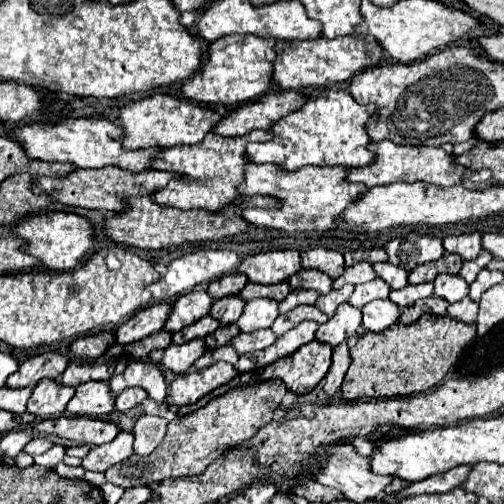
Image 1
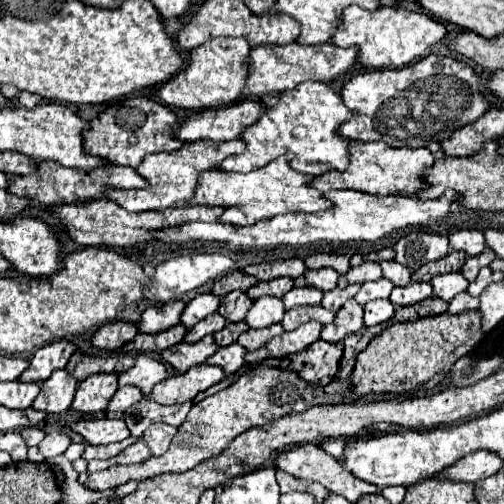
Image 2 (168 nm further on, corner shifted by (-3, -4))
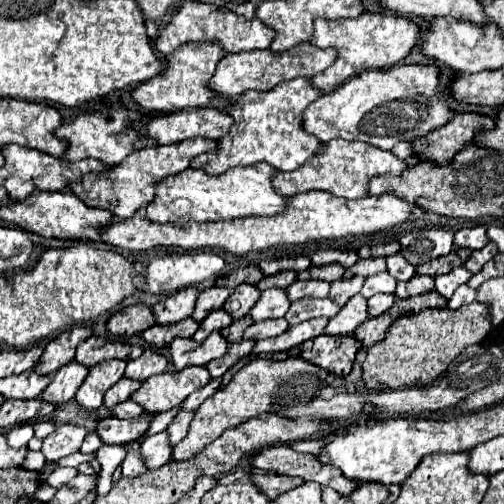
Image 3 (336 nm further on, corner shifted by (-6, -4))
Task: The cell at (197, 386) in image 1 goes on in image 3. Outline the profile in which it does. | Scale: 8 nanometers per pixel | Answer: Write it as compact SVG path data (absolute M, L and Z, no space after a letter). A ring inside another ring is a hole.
M188 367L174 373L162 373L142 381L140 389L132 393L132 401L148 413L162 413L180 405L190 393L210 381L206 367Z

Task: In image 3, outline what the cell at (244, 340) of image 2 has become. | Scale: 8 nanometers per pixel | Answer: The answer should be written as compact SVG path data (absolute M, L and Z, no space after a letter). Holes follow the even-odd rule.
M266 319L266 321L258 321L254 325L250 325L244 331L244 339L268 339L268 337L278 337L288 329L288 321L286 319Z

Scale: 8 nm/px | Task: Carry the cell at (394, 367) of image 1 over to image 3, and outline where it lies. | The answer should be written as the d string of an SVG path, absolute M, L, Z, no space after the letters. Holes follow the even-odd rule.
M470 303L456 311L444 309L424 309L420 313L398 317L386 339L372 345L366 353L366 361L362 365L364 381L368 389L386 391L400 387L424 387L432 383L450 361L454 361L462 349L472 343L482 343L490 333L490 311L486 303Z

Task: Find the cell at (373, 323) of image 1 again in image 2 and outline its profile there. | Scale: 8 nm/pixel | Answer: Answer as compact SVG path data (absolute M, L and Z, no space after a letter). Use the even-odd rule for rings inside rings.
M381 299L381 301L371 301L365 305L365 325L367 327L375 327L381 325L385 321L389 321L393 317L393 305L389 299Z

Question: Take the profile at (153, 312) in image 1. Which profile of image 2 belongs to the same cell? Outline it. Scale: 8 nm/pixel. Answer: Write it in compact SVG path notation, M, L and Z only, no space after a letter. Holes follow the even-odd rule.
M169 301L169 305L145 309L141 321L137 323L139 333L161 333L165 329L171 329L173 325L179 323L183 307L185 307L183 301Z

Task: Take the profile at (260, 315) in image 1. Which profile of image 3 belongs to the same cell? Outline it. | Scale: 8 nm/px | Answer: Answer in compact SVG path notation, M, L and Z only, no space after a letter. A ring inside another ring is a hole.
M268 289L262 293L258 303L252 307L250 317L254 321L276 319L276 317L284 317L288 309L290 309L290 301L286 297L286 291L284 289Z

